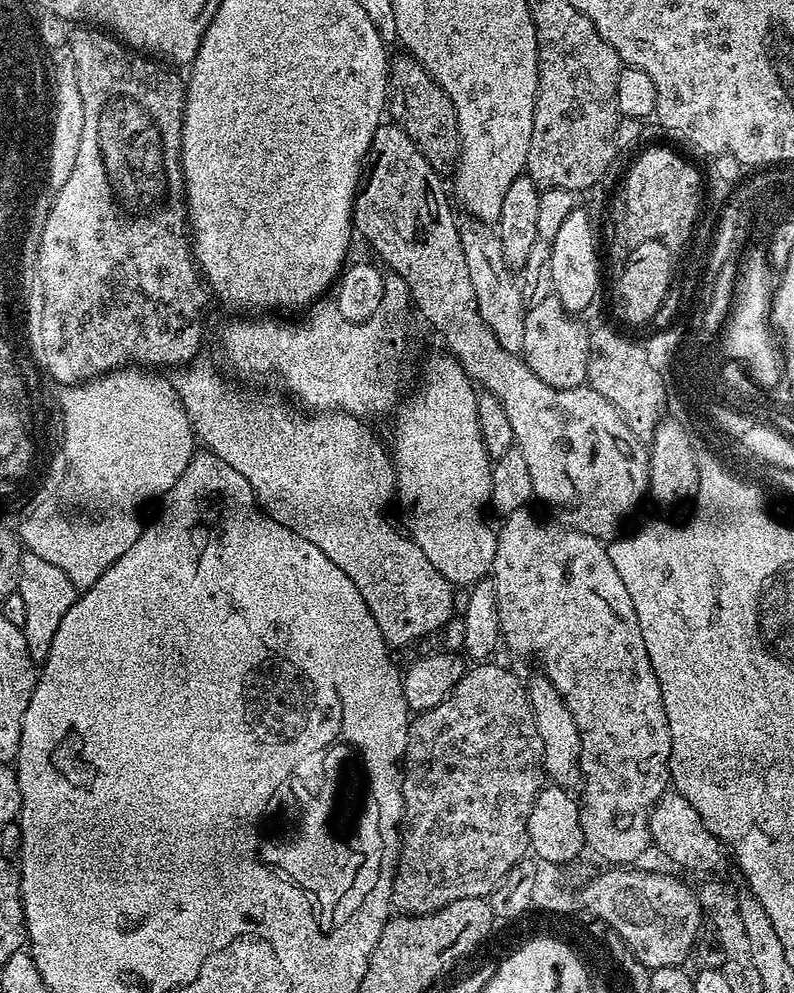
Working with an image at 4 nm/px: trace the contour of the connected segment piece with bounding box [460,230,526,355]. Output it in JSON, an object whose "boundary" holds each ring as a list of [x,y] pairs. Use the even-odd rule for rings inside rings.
{"boundary":[[[480,230],[484,232],[461,231],[460,241],[466,254],[466,266],[470,266],[470,283],[474,286],[474,298],[478,298],[478,314],[482,320],[493,330],[494,336],[501,343],[504,350],[519,355],[525,346],[525,311],[526,307],[523,298],[520,296],[520,285],[513,269],[509,268],[508,263],[504,261],[502,246],[500,240],[496,237],[495,231]]]}

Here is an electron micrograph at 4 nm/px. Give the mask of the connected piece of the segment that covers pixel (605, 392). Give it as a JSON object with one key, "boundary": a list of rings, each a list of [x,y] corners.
{"boundary":[[[592,328],[588,334],[588,378],[587,387],[592,388],[598,394],[602,394],[602,398],[606,398],[606,402],[610,402],[614,406],[614,410],[618,410],[618,414],[622,414],[622,418],[626,422],[626,426],[630,426],[630,430],[636,437],[645,442],[651,442],[654,438],[654,426],[656,425],[656,416],[659,416],[661,403],[661,381],[657,380],[656,372],[649,367],[648,359],[645,355],[645,345],[643,343],[635,344],[632,340],[627,340],[624,336],[619,336],[612,328]]]}

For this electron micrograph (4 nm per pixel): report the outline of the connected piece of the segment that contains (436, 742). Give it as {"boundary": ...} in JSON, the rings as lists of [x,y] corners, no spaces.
{"boundary":[[[476,662],[465,671],[464,677],[454,686],[451,696],[447,696],[438,706],[419,713],[408,725],[408,741],[402,757],[402,791],[404,793],[404,815],[398,832],[398,865],[396,867],[390,893],[399,911],[414,916],[425,916],[437,912],[439,908],[450,906],[462,898],[487,898],[500,885],[502,878],[519,860],[525,859],[529,851],[528,819],[534,806],[534,798],[545,787],[544,756],[542,741],[538,736],[534,714],[528,701],[525,681],[519,680],[508,668],[494,662]]]}

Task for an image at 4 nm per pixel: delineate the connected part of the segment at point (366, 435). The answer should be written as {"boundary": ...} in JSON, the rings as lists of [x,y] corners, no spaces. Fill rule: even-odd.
{"boundary":[[[197,358],[191,364],[175,369],[171,373],[170,379],[190,418],[197,441],[207,451],[218,454],[218,458],[222,458],[222,462],[226,462],[226,466],[234,466],[234,470],[238,470],[238,474],[242,474],[242,478],[246,478],[246,482],[250,482],[250,490],[254,490],[256,500],[263,508],[264,513],[270,518],[274,518],[274,522],[282,522],[282,526],[286,526],[286,530],[294,530],[294,534],[302,534],[302,538],[306,538],[306,542],[314,542],[314,546],[318,546],[318,550],[322,550],[322,554],[326,554],[326,558],[330,558],[330,562],[334,562],[334,566],[338,566],[338,570],[342,570],[342,574],[346,574],[346,578],[350,578],[350,582],[354,582],[354,586],[358,586],[358,594],[362,594],[362,602],[366,602],[370,614],[374,614],[374,622],[378,622],[378,630],[382,630],[382,638],[386,643],[390,646],[408,644],[411,640],[418,639],[419,636],[428,636],[431,632],[438,631],[451,618],[453,585],[449,584],[441,572],[434,570],[430,558],[426,558],[426,554],[422,554],[422,550],[413,542],[411,536],[405,534],[399,527],[396,529],[384,517],[384,507],[390,502],[393,503],[396,494],[396,466],[389,449],[387,452],[380,445],[379,438],[364,425],[367,423],[361,417],[339,410],[313,411],[311,414],[305,414],[299,407],[293,406],[294,408],[291,408],[290,405],[283,404],[280,400],[271,400],[268,396],[247,396],[246,393],[239,392],[214,365],[207,364],[204,358]]]}

